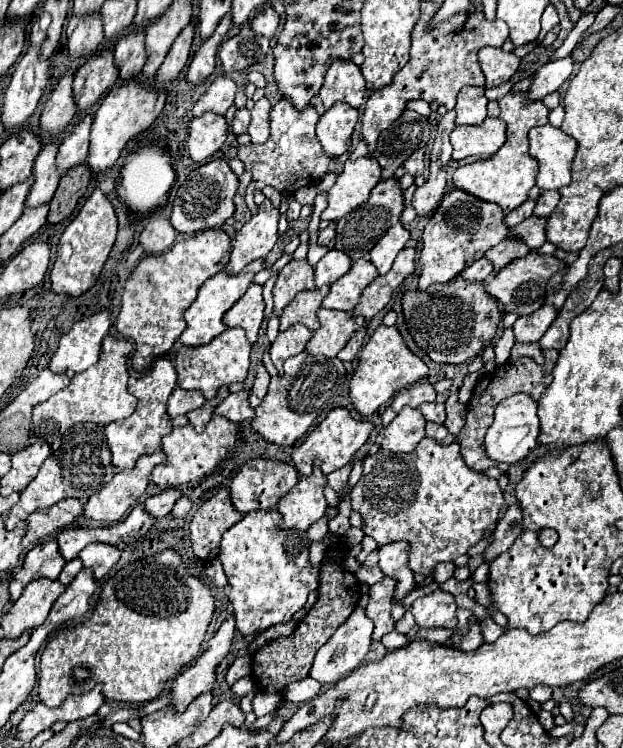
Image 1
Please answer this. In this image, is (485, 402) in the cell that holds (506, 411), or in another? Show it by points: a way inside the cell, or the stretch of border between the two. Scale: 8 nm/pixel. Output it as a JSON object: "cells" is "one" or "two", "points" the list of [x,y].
{"cells":"two","points":[[499,462],[489,458],[484,447],[485,434],[493,423],[496,407],[504,399],[518,393],[527,393],[537,402]]}

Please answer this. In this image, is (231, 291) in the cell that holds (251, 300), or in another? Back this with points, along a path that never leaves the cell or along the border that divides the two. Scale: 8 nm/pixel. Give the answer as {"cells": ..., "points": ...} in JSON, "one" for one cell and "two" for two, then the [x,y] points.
{"cells":"two","points":[[227,328],[223,320],[224,315],[248,291],[248,287],[253,283]]}

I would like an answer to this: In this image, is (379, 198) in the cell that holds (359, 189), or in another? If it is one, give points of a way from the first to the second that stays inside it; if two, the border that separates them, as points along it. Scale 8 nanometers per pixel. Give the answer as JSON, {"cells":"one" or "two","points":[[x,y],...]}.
{"cells":"two","points":[[337,222],[342,217],[348,215],[348,213],[351,213],[356,207],[368,201],[372,189],[381,180]]}

